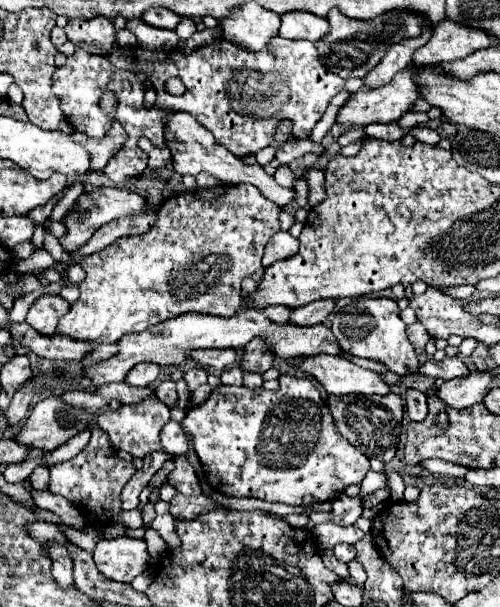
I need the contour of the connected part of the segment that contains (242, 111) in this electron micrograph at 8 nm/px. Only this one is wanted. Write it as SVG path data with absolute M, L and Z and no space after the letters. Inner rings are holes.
M275 36L263 50L247 50L247 48L239 48L223 38L213 40L211 44L205 44L193 52L171 52L169 56L165 52L147 52L147 60L141 60L135 56L137 50L127 50L127 48L115 48L115 52L111 52L111 56L91 56L87 52L83 52L81 48L75 50L73 56L67 58L67 64L63 68L57 68L53 74L53 92L57 94L59 102L61 102L61 110L67 118L67 122L79 130L85 132L91 138L99 138L103 136L103 132L107 132L107 128L111 128L113 120L119 120L123 128L127 128L129 140L127 146L123 146L123 152L119 152L119 156L115 156L115 160L109 160L109 164L105 166L105 176L117 186L117 188L125 188L125 184L131 178L137 178L143 174L143 170L147 168L147 152L139 148L139 138L149 138L151 144L155 146L165 146L163 144L163 112L159 112L159 108L183 108L185 112L189 112L191 116L195 116L199 120L199 124L203 124L217 140L221 146L225 146L231 154L235 154L237 158L243 158L247 154L255 154L261 148L273 144L273 136L277 132L277 126L283 120L291 120L295 124L295 130L291 130L291 138L297 140L305 140L311 136L313 126L321 120L321 116L325 114L329 100L345 90L345 80L331 74L327 68L323 68L323 64L319 62L319 54L315 52L315 44L307 42L307 40L283 40L279 36ZM169 78L181 78L183 84L187 86L187 92L183 96L171 96L165 92L165 82ZM147 88L155 88L157 92L157 106L151 110L143 108L143 94ZM105 90L111 92L119 92L119 108L113 116L105 114L99 108L99 100L103 96Z

